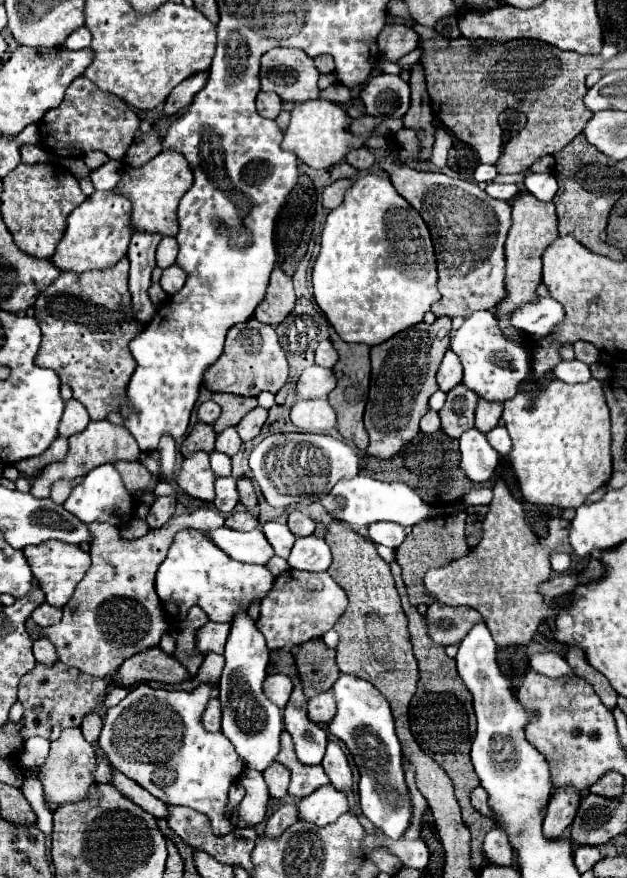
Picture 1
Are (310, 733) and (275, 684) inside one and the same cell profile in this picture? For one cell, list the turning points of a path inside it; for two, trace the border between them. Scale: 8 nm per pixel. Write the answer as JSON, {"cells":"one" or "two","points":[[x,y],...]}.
{"cells":"two","points":[[282,711],[286,708],[286,705],[290,700],[292,691],[295,687],[295,682]]}

